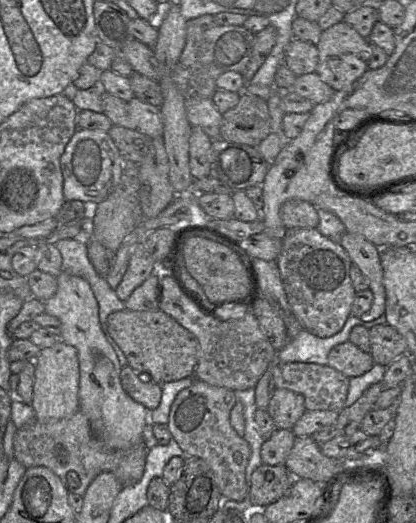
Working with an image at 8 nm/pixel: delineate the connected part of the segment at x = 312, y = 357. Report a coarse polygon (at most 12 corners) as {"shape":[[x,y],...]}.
{"shape":[[350,315],[342,330],[319,338],[302,329],[277,352],[278,363],[328,365],[329,352],[353,327],[387,324]]}

